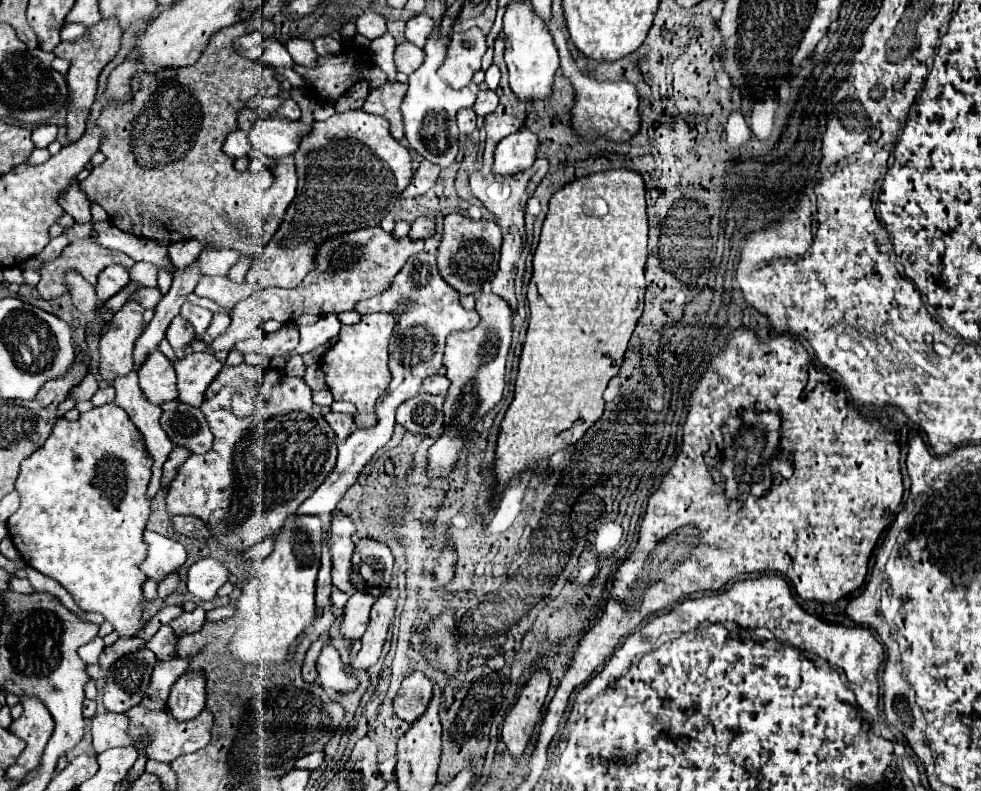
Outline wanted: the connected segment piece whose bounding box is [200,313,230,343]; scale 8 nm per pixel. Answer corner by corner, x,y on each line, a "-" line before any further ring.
214,313
210,327
206,329
206,333
204,333
200,339
202,339
204,343
210,343
210,341
214,341
214,337
222,335
222,333
228,329
228,325
230,325
228,313

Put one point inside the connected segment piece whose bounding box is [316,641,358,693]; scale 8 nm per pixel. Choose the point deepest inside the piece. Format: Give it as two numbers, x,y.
331,674

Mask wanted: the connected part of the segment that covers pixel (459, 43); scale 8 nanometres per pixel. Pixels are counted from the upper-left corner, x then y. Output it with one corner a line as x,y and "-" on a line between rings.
478,27
454,31
438,75
442,75
442,79
446,79
452,87
466,87
472,81
472,75
480,69
480,59
486,49
486,33

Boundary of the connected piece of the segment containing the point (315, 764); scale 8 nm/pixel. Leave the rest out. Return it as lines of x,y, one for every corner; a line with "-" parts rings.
316,751
316,753
310,753
310,755
302,757
302,759
298,759
296,767
298,769
310,769
312,771
312,769
318,769
322,761
324,761
324,753
322,751

